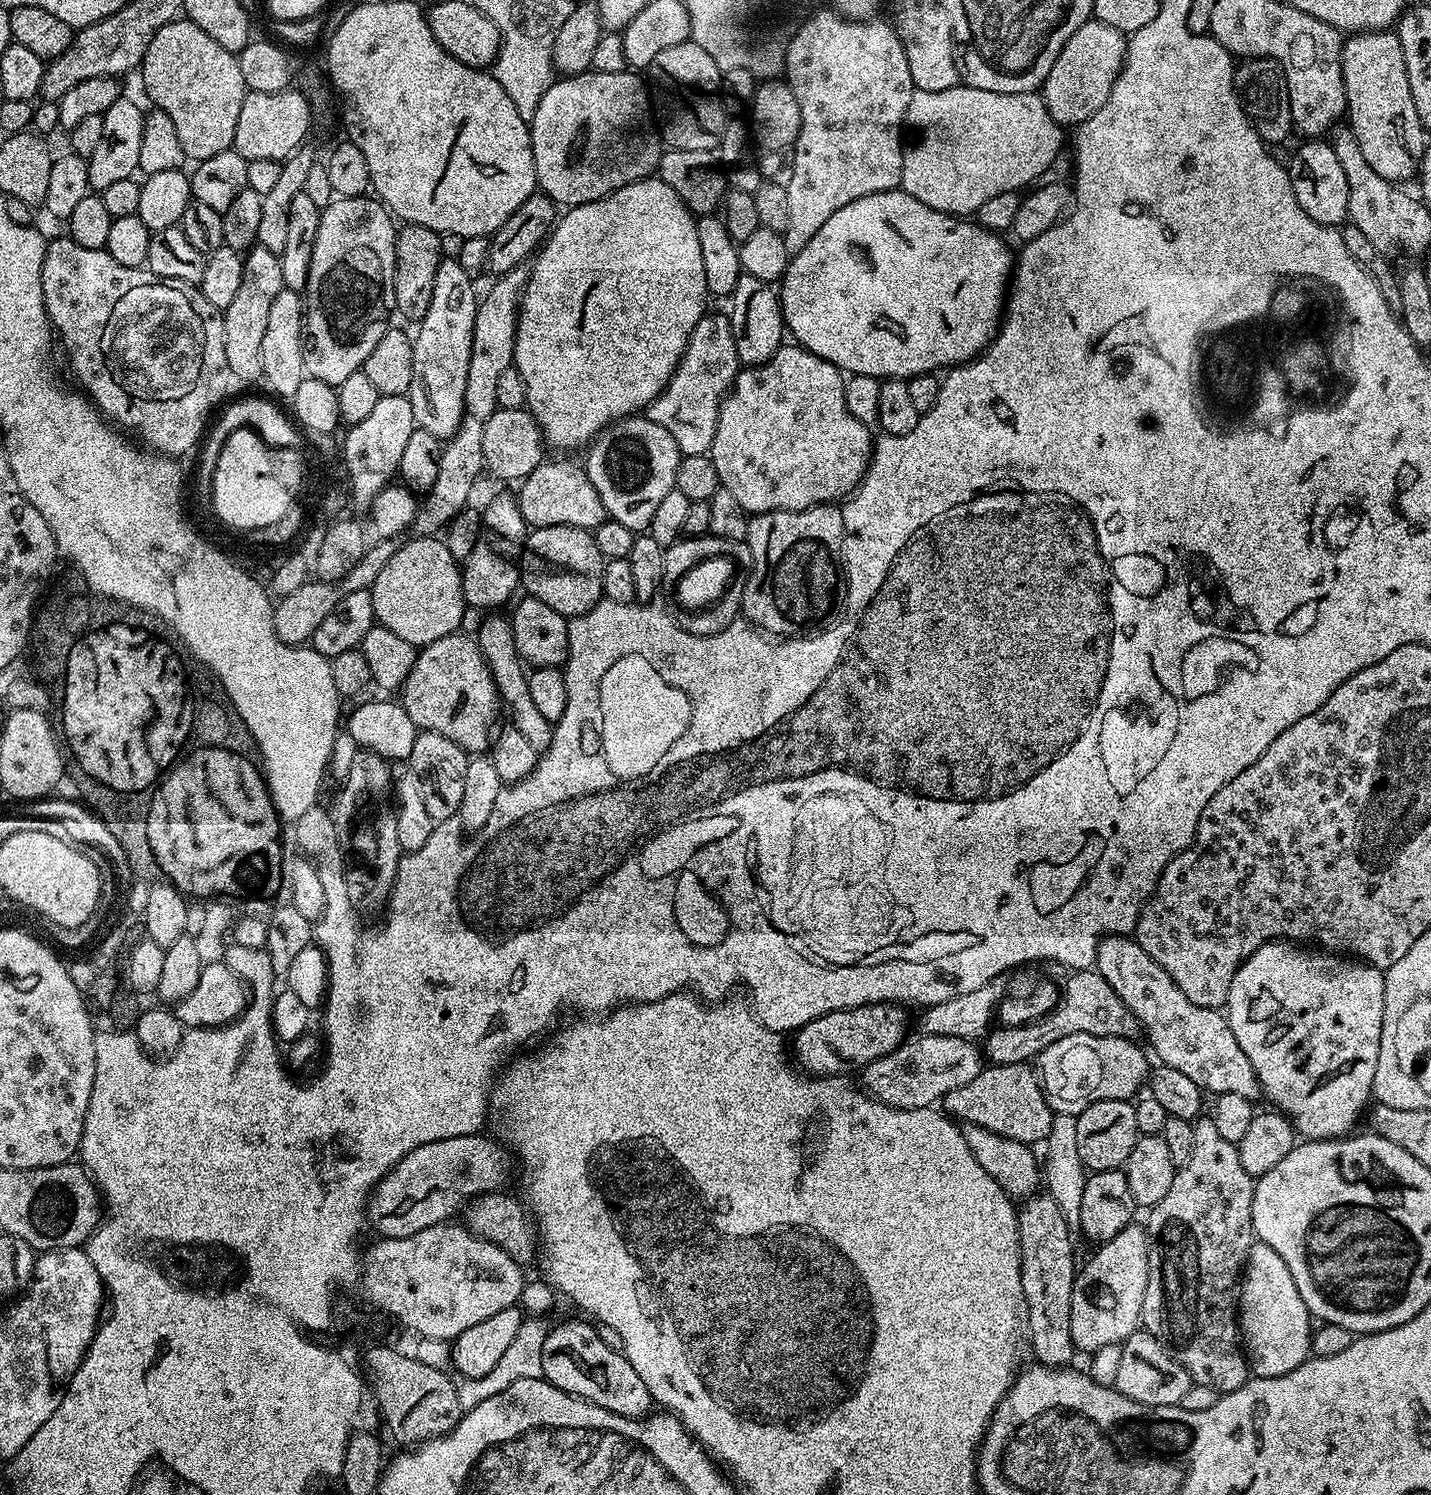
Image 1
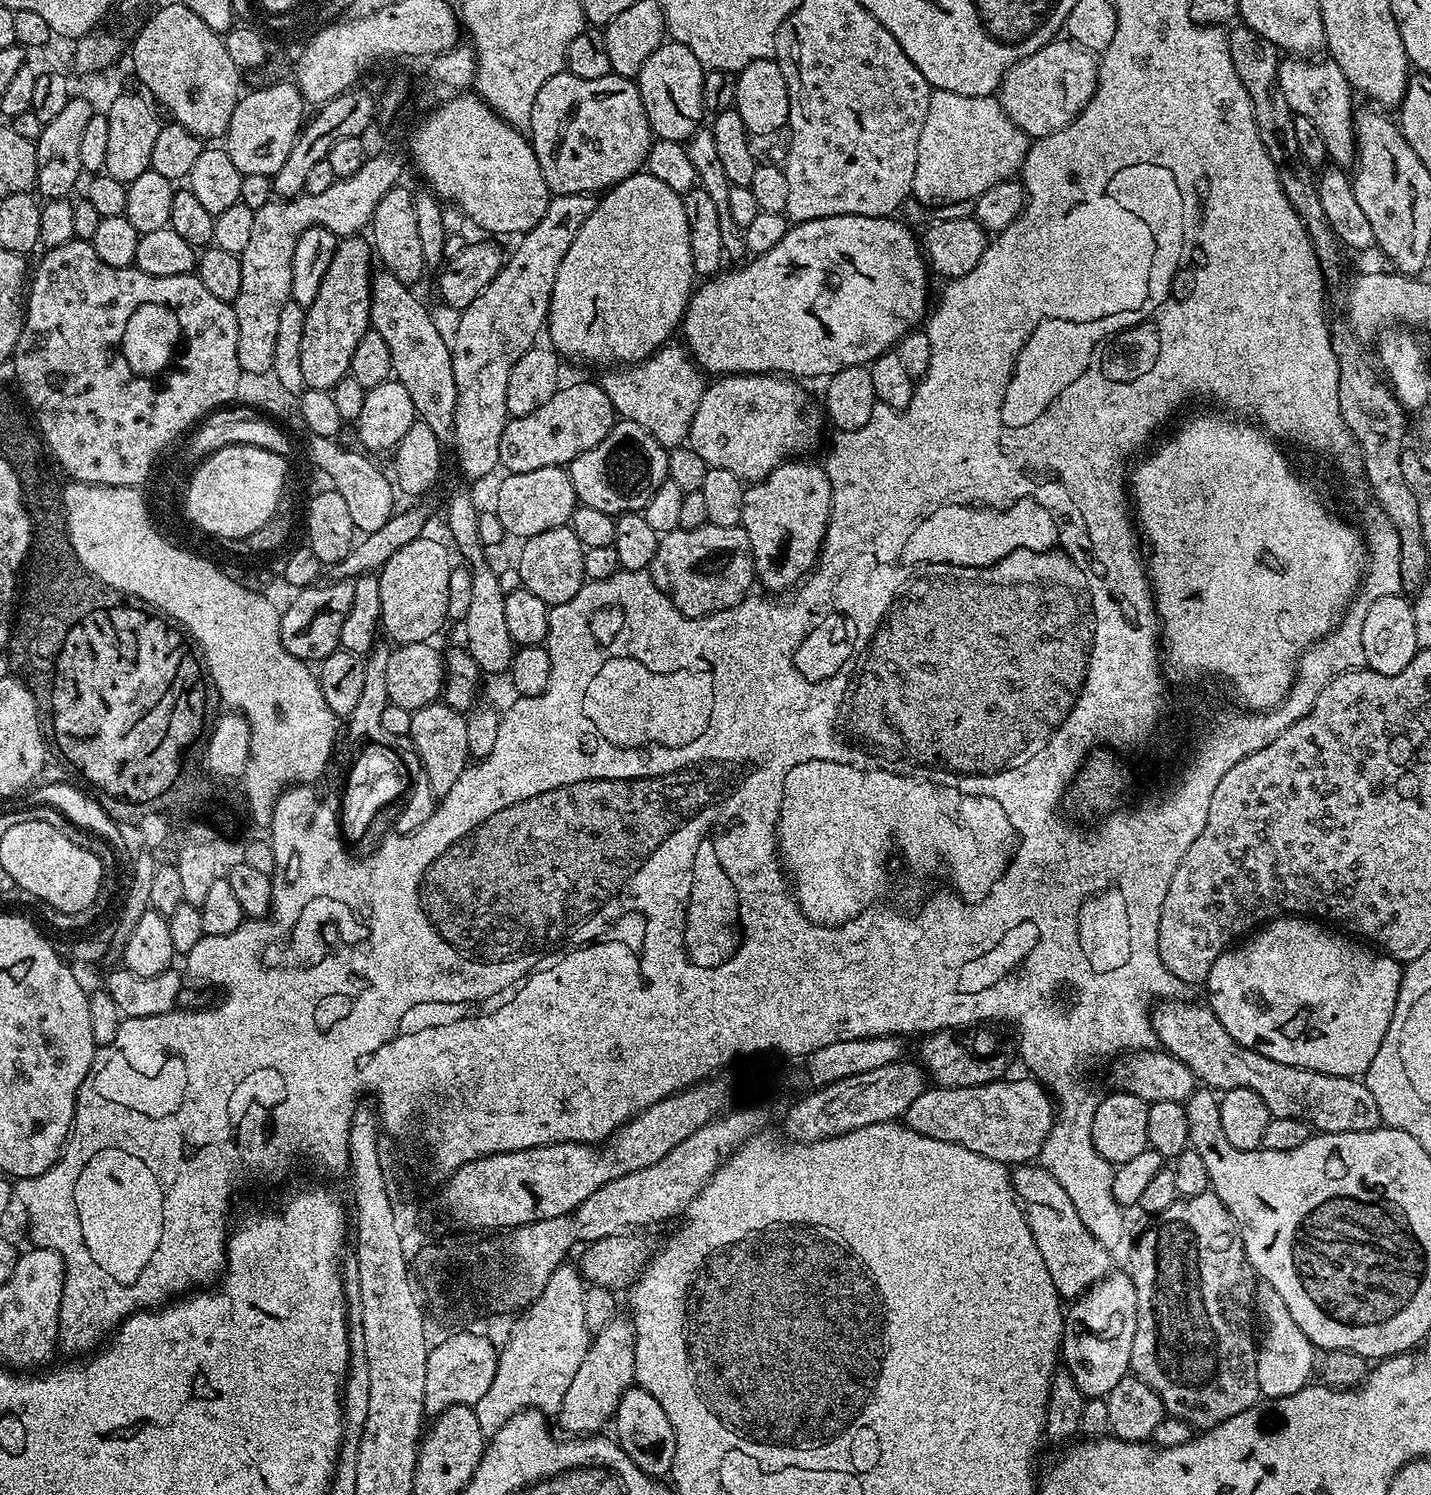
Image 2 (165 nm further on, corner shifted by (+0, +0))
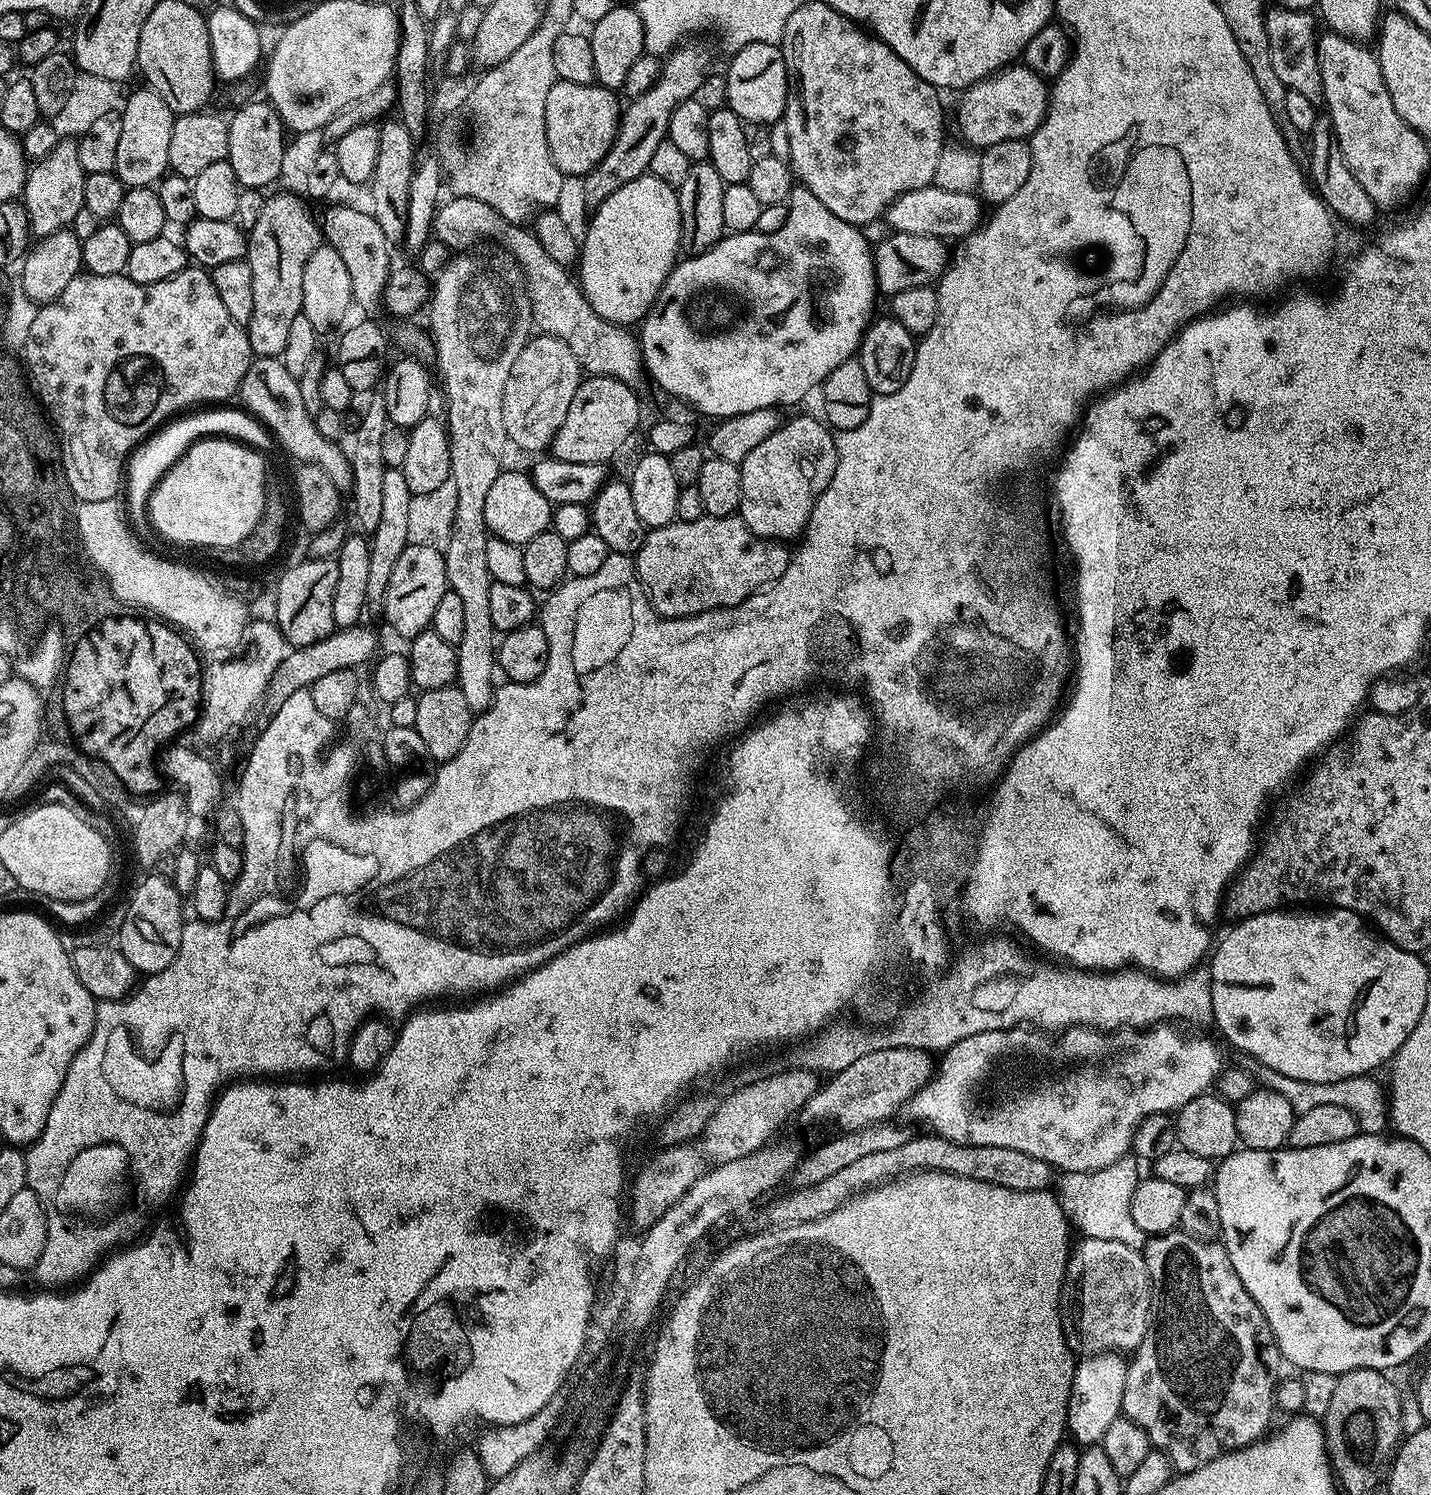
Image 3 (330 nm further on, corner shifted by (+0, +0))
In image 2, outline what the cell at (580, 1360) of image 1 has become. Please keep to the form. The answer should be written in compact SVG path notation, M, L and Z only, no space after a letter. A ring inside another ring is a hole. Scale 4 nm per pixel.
M633 1386L622 1394L616 1407L614 1425L615 1439L620 1449L638 1466L638 1470L653 1478L664 1478L671 1473L676 1449L676 1431L670 1426L670 1418L666 1418L666 1410L658 1406L658 1398L644 1388Z

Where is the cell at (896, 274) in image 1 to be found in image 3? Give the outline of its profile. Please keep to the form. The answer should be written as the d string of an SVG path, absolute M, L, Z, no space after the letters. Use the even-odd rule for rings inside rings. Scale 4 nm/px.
M803 186L793 187L790 203L788 204L788 217L777 232L734 232L725 235L710 250L700 252L697 256L685 255L673 267L672 273L666 278L662 290L652 308L644 316L638 328L640 341L640 353L644 359L647 375L664 392L677 396L684 404L697 408L704 416L716 416L715 418L727 418L729 416L741 416L750 414L754 410L763 408L779 409L780 404L796 404L807 392L812 392L823 385L826 377L842 362L853 359L857 355L860 338L869 324L874 319L872 307L876 304L878 289L876 286L876 271L872 261L873 245L868 245L868 240L863 236L861 229L850 222L842 222L814 194Z

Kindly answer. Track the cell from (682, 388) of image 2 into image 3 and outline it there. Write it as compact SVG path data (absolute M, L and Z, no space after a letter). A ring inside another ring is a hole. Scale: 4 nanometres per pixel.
M470 195L455 196L445 199L436 210L434 236L448 248L468 250L479 240L489 236L492 240L501 240L503 247L520 263L524 271L524 283L528 286L528 297L532 303L532 323L543 335L553 336L566 346L574 358L578 358L581 369L588 376L613 376L624 384L639 385L640 379L645 379L646 369L640 353L640 341L632 336L627 327L611 324L602 318L590 306L584 297L579 283L568 273L565 265L558 263L542 246L539 235L535 231L519 224L511 223L500 216L486 202L476 200Z

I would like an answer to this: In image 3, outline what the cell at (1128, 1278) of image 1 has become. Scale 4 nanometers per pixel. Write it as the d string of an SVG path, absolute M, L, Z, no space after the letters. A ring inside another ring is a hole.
M1116 1354L1090 1356L1077 1363L1070 1390L1066 1425L1067 1435L1077 1445L1099 1445L1103 1441L1106 1430L1110 1427L1110 1422L1121 1419L1120 1407L1127 1373L1125 1361Z

